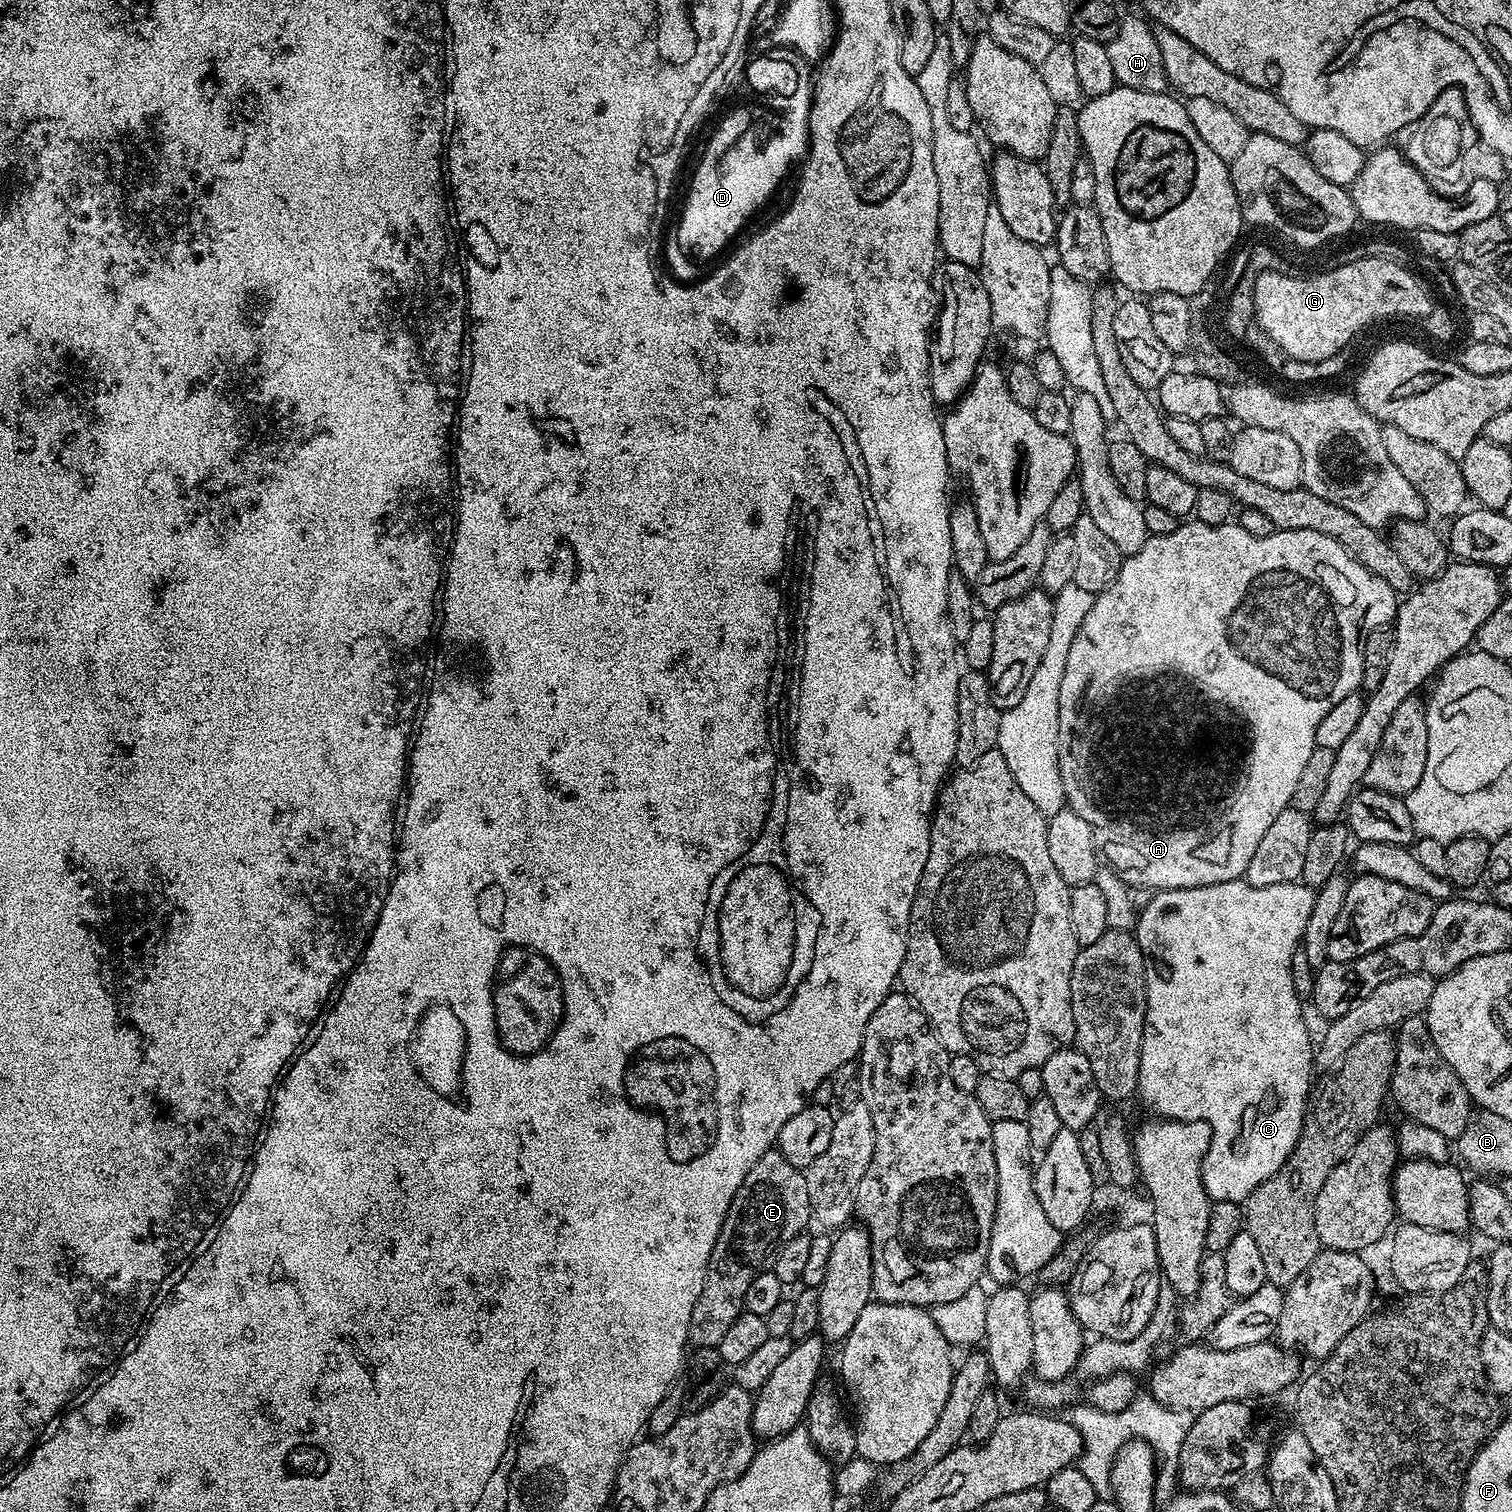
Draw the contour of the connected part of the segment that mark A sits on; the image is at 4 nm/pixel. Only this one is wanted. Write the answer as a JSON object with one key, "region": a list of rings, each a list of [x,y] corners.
{"region":[[[1184,522],[1170,534],[1149,536],[1148,541],[1142,546],[1142,550],[1138,550],[1132,556],[1123,557],[1120,573],[1116,576],[1116,580],[1105,592],[1096,596],[1090,614],[1086,614],[1082,626],[1076,631],[1074,642],[1070,642],[1066,674],[1062,676],[1062,690],[1058,690],[1058,742],[1056,745],[1058,746],[1058,770],[1062,774],[1064,799],[1067,807],[1072,808],[1078,814],[1078,818],[1082,818],[1092,827],[1097,853],[1103,859],[1105,856],[1109,860],[1105,861],[1115,871],[1121,874],[1133,872],[1136,875],[1134,877],[1135,883],[1153,890],[1197,888],[1198,886],[1210,886],[1218,882],[1241,879],[1246,866],[1250,866],[1250,858],[1254,858],[1254,850],[1258,846],[1258,842],[1262,842],[1266,830],[1270,830],[1270,826],[1274,823],[1274,818],[1278,818],[1278,814],[1282,814],[1282,810],[1290,807],[1294,785],[1297,784],[1298,777],[1301,776],[1302,770],[1306,767],[1306,761],[1310,759],[1310,754],[1317,748],[1316,731],[1322,722],[1322,718],[1326,718],[1326,714],[1330,714],[1330,709],[1336,703],[1342,702],[1342,698],[1346,698],[1346,694],[1355,692],[1360,688],[1362,650],[1364,648],[1362,637],[1370,630],[1391,625],[1397,607],[1397,593],[1393,592],[1390,586],[1386,586],[1382,582],[1382,578],[1369,574],[1366,566],[1360,565],[1353,556],[1346,554],[1346,550],[1342,550],[1342,546],[1338,546],[1338,542],[1334,542],[1334,538],[1320,536],[1318,530],[1286,530],[1285,532],[1273,530],[1268,536],[1255,536],[1246,530],[1242,530],[1239,523],[1236,522],[1219,524],[1218,526],[1199,522]]]}

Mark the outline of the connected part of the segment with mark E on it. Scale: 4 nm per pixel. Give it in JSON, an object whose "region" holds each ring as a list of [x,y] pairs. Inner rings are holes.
{"region":[[[779,1150],[762,1154],[758,1162],[754,1162],[750,1174],[746,1174],[746,1182],[738,1186],[738,1194],[730,1202],[730,1210],[722,1222],[722,1230],[718,1234],[718,1242],[714,1242],[714,1250],[710,1254],[710,1262],[706,1270],[706,1278],[702,1282],[702,1294],[698,1294],[698,1302],[694,1302],[694,1314],[690,1314],[688,1327],[689,1341],[697,1348],[719,1348],[722,1337],[734,1318],[744,1311],[744,1295],[746,1286],[758,1278],[758,1274],[769,1271],[775,1265],[776,1253],[790,1238],[801,1235],[804,1228],[812,1220],[810,1194],[806,1191],[806,1178],[801,1169],[790,1166]]]}

